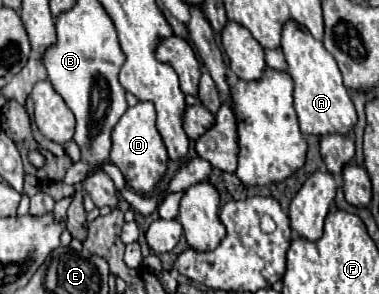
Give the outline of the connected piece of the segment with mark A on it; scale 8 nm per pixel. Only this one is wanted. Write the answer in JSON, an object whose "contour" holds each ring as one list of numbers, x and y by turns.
{"contour":[[287,22,283,28,281,48,283,48,285,60,289,64,291,78,295,82,293,98,295,98,295,110,299,116,301,132,315,134,315,136,327,136,327,134,349,136,357,124,357,112,355,112,355,106,351,102,347,88,343,86,341,72,339,72,333,56,325,50,323,42,315,40,299,24]]}

